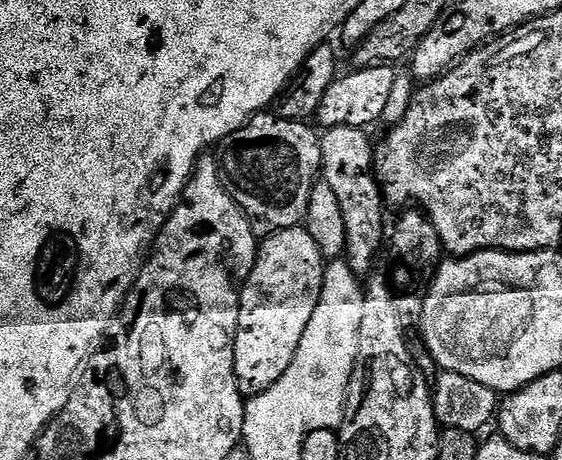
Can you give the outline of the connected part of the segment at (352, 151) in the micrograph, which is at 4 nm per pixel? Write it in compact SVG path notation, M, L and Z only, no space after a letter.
M341 126L333 127L331 129L324 129L321 134L321 156L323 157L323 169L321 171L322 181L325 181L333 188L333 192L337 195L337 200L341 200L341 212L345 212L345 230L347 232L347 248L345 251L345 260L351 265L351 271L354 272L357 276L364 276L363 274L370 275L371 269L375 266L375 257L379 254L379 249L382 248L383 242L385 246L385 236L383 240L383 210L385 211L385 203L383 200L383 192L379 189L379 180L375 176L375 152L376 147L371 146L371 138L366 129L359 129L357 127Z

